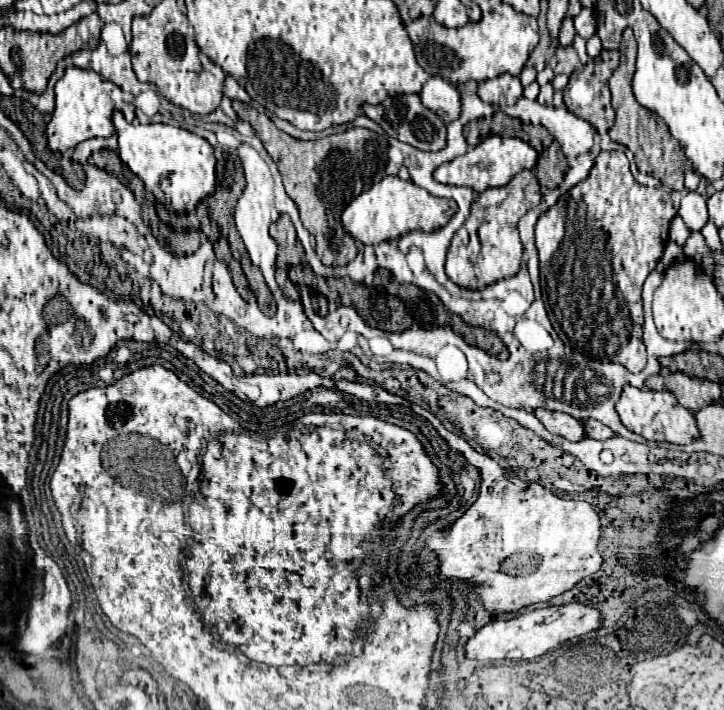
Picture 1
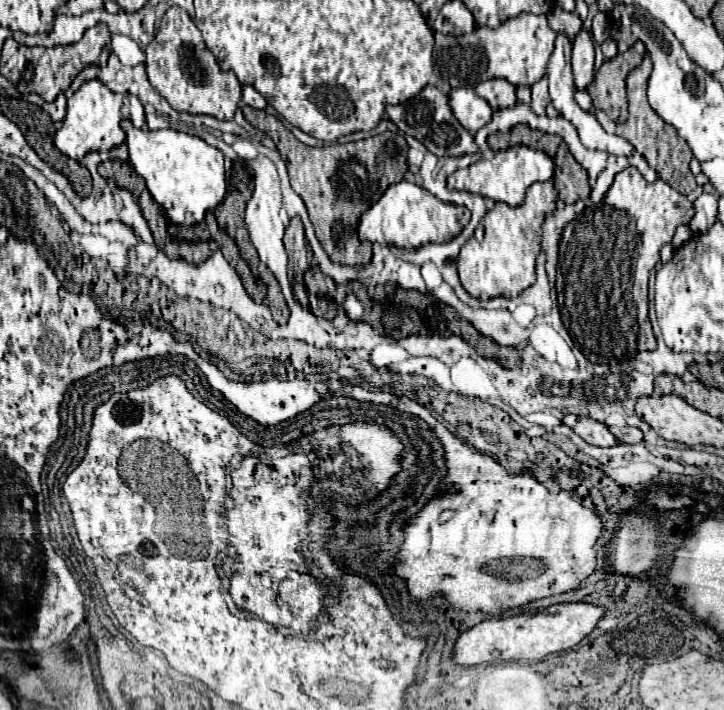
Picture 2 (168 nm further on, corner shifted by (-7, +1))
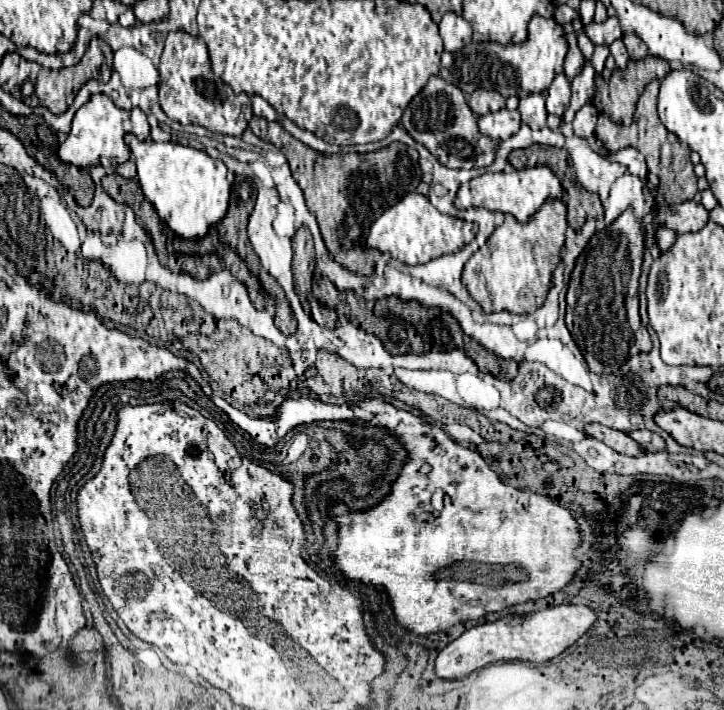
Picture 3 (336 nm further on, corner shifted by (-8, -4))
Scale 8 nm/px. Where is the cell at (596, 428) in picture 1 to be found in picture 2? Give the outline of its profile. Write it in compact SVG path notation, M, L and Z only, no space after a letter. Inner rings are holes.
M624 426L624 428L616 428L616 436L614 436L618 442L628 442L628 444L636 444L642 440L642 432L638 428L630 428L630 426Z

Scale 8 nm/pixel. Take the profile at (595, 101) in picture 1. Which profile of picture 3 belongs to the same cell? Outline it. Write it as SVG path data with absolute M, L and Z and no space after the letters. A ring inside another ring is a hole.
M647 57L647 59L641 59L641 61L629 61L627 69L625 71L613 71L611 79L605 80L598 75L595 79L596 88L596 102L598 105L598 111L600 114L604 114L611 117L615 123L621 123L621 125L631 125L633 123L633 113L635 113L635 105L637 105L637 99L639 95L643 93L645 85L653 79L663 79L667 73L671 71L669 63L665 59L659 59L659 57Z

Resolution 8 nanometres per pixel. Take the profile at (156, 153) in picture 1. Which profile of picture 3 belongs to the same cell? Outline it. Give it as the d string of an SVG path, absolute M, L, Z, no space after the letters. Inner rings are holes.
M127 135L125 143L135 157L145 199L173 233L183 239L203 239L209 227L225 217L231 185L223 161L211 159L205 151L183 147L179 143L155 143L153 139L137 141L135 135Z

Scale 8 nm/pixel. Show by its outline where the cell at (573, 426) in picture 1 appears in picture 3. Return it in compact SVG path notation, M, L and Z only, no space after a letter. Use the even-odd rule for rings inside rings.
M587 425L587 435L603 441L605 445L609 445L611 449L615 449L617 453L623 453L623 455L629 455L629 457L637 457L637 455L643 455L645 451L641 449L641 445L637 441L633 441L627 433L623 431L617 431L617 429L611 429L611 427L605 427L605 425Z

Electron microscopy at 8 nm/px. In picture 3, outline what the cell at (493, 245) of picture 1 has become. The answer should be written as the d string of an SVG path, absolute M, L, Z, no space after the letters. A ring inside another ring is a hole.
M549 199L529 223L519 223L513 215L505 215L505 223L487 241L489 259L483 253L475 253L463 269L463 283L469 295L485 313L509 311L521 315L537 311L553 287L553 273L565 247L565 231L567 207L563 201Z

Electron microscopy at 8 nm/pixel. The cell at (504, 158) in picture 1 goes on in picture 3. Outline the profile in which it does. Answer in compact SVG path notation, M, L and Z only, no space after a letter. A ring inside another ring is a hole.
M537 165L531 169L521 171L505 171L505 173L485 173L479 175L459 187L455 207L457 209L469 209L469 207L483 207L489 211L501 211L511 213L517 221L527 223L533 219L533 215L541 209L541 205L547 199L561 199L561 183L555 177L555 173L549 167Z

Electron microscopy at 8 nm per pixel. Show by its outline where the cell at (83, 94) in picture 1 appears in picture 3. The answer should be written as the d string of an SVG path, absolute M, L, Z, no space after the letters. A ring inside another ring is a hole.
M93 95L77 113L73 119L73 127L65 143L59 145L59 159L63 163L73 163L75 167L117 167L129 159L129 147L125 145L123 137L125 133L133 133L137 139L149 137L149 123L147 115L140 108L131 111L119 111L111 98L107 95Z

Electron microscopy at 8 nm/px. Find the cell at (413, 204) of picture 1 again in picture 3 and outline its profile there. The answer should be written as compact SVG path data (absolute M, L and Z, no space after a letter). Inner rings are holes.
M409 193L405 195L397 205L389 207L373 225L371 225L371 233L367 237L367 247L373 247L373 249L379 249L381 253L389 253L393 259L405 263L405 265L419 265L419 263L429 263L431 259L435 257L441 257L441 255L447 255L447 253L457 253L461 247L471 242L476 233L472 237L468 237L467 234L471 233L466 230L468 223L455 217L449 217L449 215L443 215L439 213L425 195L419 195L419 193Z

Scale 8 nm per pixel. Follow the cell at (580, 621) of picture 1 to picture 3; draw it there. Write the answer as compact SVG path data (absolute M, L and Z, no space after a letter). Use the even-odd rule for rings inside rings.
M557 605L529 615L507 615L493 623L475 625L437 655L435 675L455 681L495 661L545 663L571 647L595 623L595 619L595 611L585 605Z

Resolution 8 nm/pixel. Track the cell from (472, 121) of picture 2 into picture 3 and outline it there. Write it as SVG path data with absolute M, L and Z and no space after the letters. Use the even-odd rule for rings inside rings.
M501 109L497 113L489 113L485 117L479 117L479 129L487 137L499 141L499 139L509 139L513 133L517 133L521 127L521 115L519 111L509 111Z

